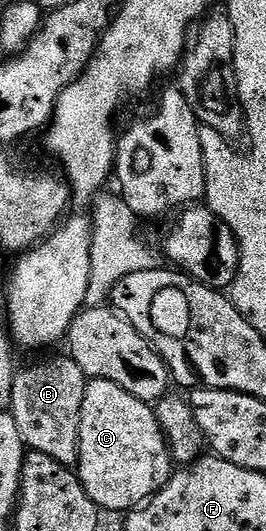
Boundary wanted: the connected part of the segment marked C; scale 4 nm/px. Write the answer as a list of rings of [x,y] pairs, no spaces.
[[[90,380],[84,390],[84,402],[80,406],[80,434],[78,435],[78,463],[76,471],[88,498],[103,513],[122,512],[145,505],[154,493],[170,481],[172,461],[162,427],[158,424],[157,411],[147,401],[128,394],[111,380]]]

